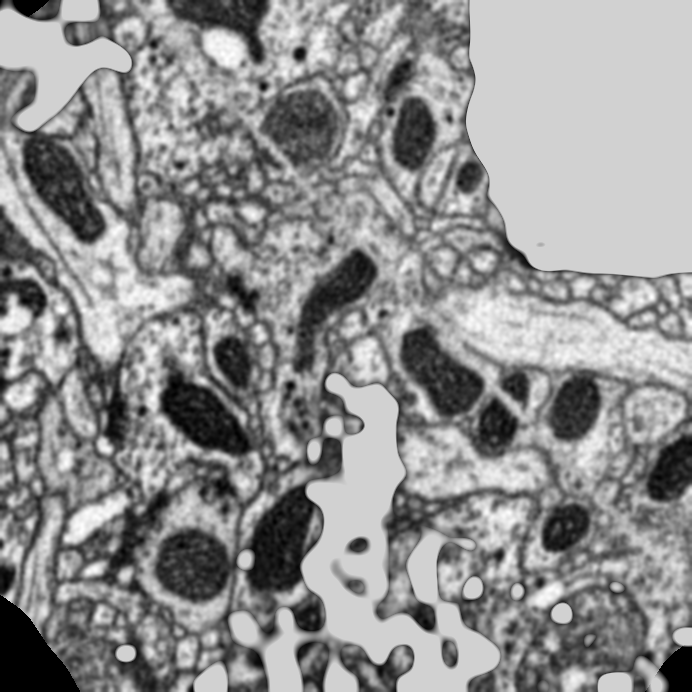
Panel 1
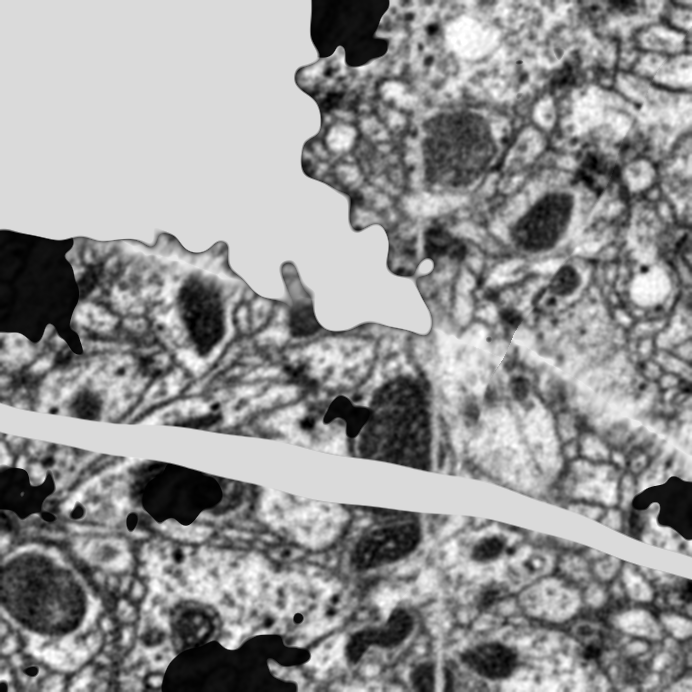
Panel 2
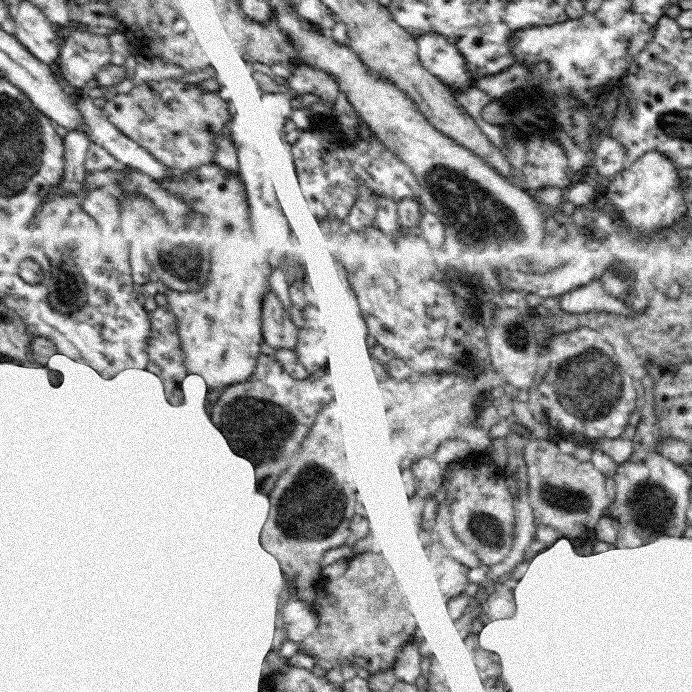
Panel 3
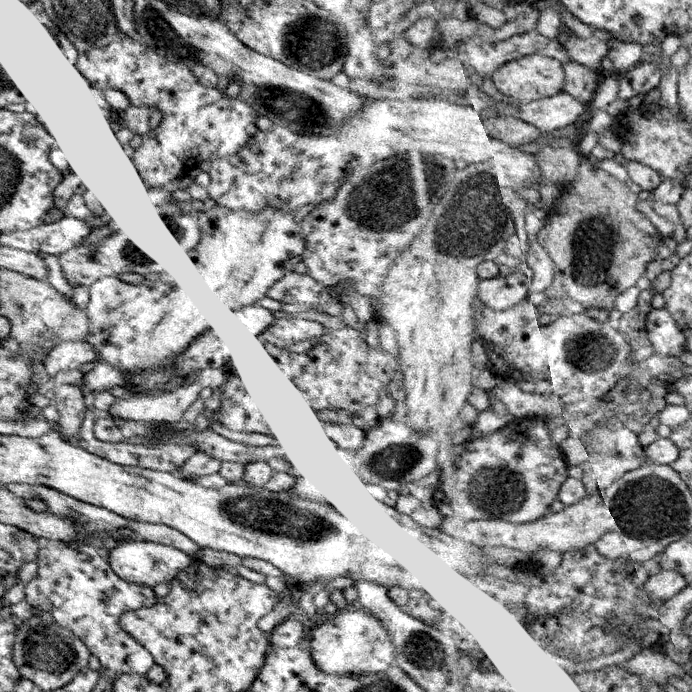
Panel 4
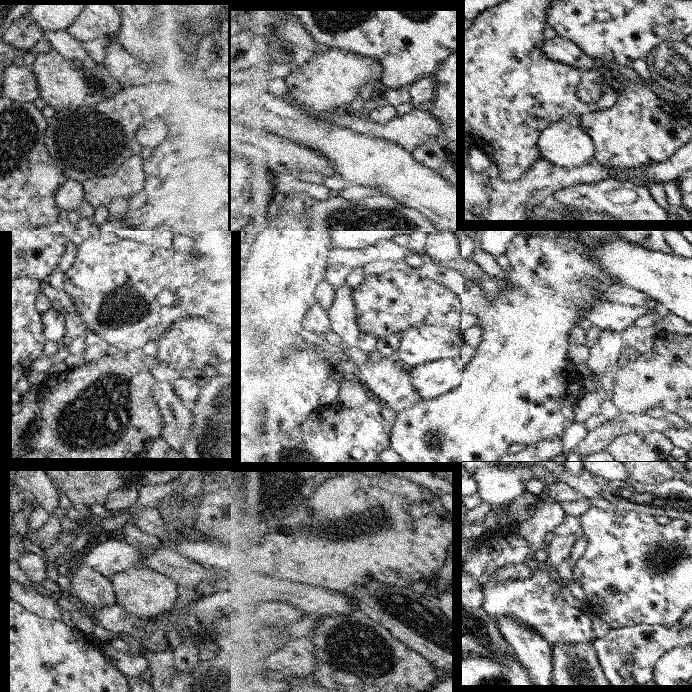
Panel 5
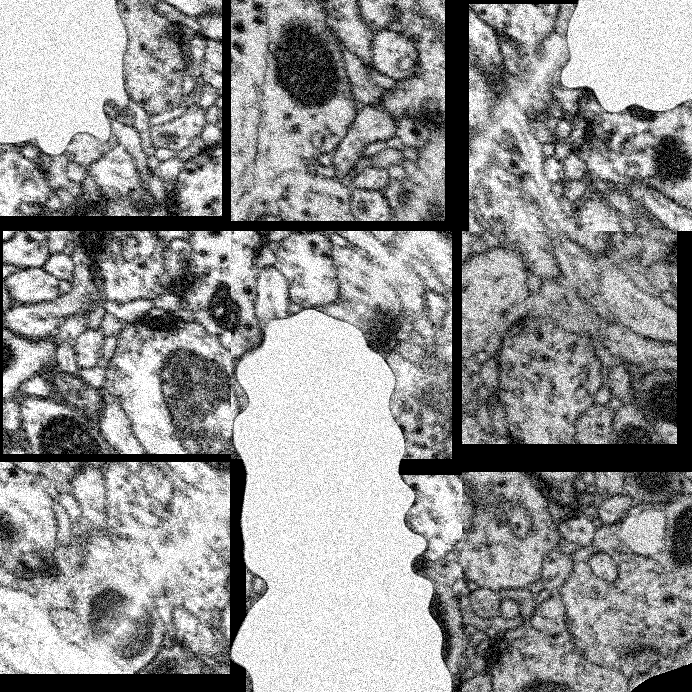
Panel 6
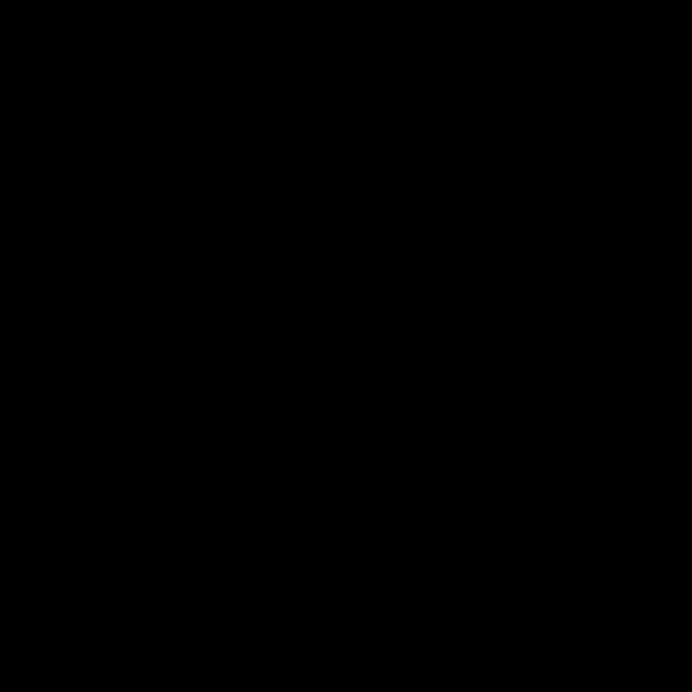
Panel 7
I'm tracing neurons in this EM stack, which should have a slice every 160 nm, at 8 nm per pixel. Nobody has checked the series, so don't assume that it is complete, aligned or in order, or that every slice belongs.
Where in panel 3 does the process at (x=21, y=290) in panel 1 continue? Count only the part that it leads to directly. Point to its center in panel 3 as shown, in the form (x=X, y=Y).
(x=460, y=3)

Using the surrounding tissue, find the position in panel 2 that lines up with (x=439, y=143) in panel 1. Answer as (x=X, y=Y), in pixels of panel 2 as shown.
(x=545, y=254)

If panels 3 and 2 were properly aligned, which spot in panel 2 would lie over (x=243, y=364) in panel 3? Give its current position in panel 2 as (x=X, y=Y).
(x=327, y=429)

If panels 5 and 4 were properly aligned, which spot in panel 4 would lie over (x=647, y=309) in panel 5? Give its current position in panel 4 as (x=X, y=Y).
(x=31, y=431)

